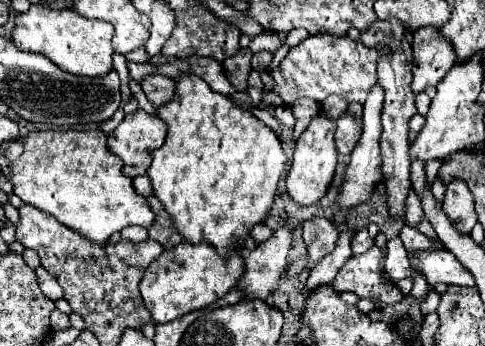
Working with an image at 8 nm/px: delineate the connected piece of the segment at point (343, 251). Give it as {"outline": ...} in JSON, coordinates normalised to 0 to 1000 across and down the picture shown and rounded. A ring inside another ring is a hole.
{"outline":[[[726,662],[701,668],[701,685],[693,697],[693,720],[639,777],[639,801],[631,812],[631,847],[639,847],[656,824],[672,824],[672,818],[689,812],[697,777],[718,754],[718,743],[726,743],[726,714],[722,714],[726,679],[730,679]]]}

